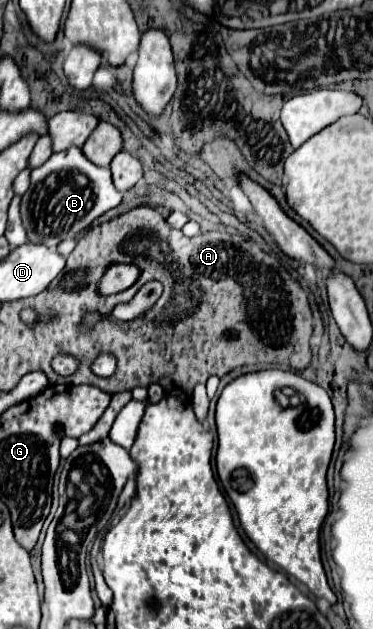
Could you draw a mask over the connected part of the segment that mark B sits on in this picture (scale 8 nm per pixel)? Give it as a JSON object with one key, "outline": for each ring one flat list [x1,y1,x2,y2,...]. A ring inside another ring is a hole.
{"outline":[[70,147,62,153,54,153,42,167,30,173,30,189,20,201,20,215,28,243,42,243,56,249,60,241,74,239,120,201,122,193,118,193,112,185,110,171,90,163,82,155,82,149]]}

